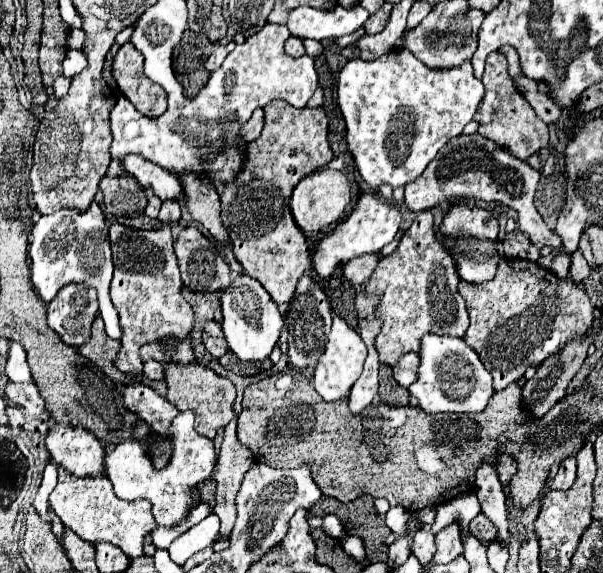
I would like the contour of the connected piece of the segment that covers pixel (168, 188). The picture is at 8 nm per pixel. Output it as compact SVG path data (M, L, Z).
M125 156L121 160L121 164L131 176L137 178L137 182L145 190L159 196L161 200L183 198L183 188L181 188L179 178L175 174L167 172L165 168L159 168L157 164L143 160L143 156Z

